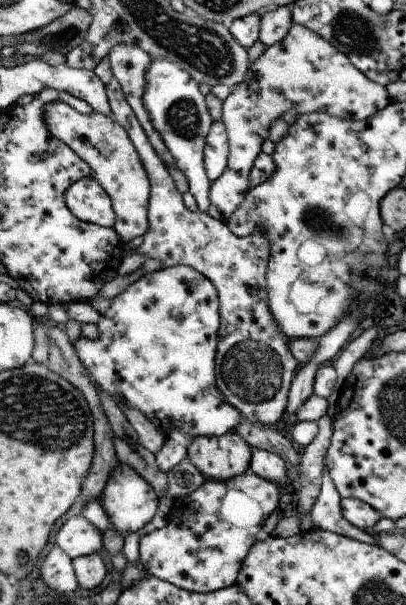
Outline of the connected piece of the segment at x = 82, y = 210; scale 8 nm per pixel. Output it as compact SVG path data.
M93 176L79 179L70 187L65 204L80 221L112 228L116 224L112 198Z

